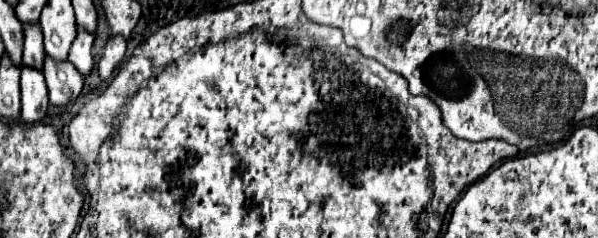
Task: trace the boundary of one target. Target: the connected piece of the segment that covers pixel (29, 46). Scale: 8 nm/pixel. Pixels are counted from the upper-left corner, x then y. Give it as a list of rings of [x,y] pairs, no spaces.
[[[24,24],[24,50],[22,50],[22,64],[30,68],[42,70],[44,58],[44,44],[42,44],[42,30],[38,24]]]

